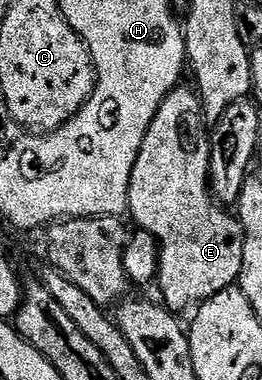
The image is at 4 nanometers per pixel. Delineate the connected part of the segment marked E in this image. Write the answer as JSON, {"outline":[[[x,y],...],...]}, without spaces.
{"outline":[[[186,84],[175,86],[174,91],[160,104],[160,108],[156,112],[156,116],[144,136],[144,144],[136,156],[136,164],[132,168],[130,200],[128,203],[129,217],[134,217],[135,223],[133,225],[137,229],[152,232],[154,237],[158,239],[160,264],[158,265],[156,286],[162,289],[163,299],[161,298],[161,301],[164,303],[166,309],[175,312],[183,312],[182,310],[186,309],[189,311],[191,309],[190,302],[194,302],[193,304],[207,302],[209,298],[216,296],[216,292],[224,292],[229,286],[235,285],[242,271],[242,265],[244,264],[244,244],[246,243],[246,237],[242,231],[241,224],[238,223],[237,217],[229,209],[217,205],[214,201],[214,195],[210,192],[210,130],[208,129],[208,119],[202,112],[202,104],[197,89],[191,88],[190,86],[189,88],[186,87]]]}

